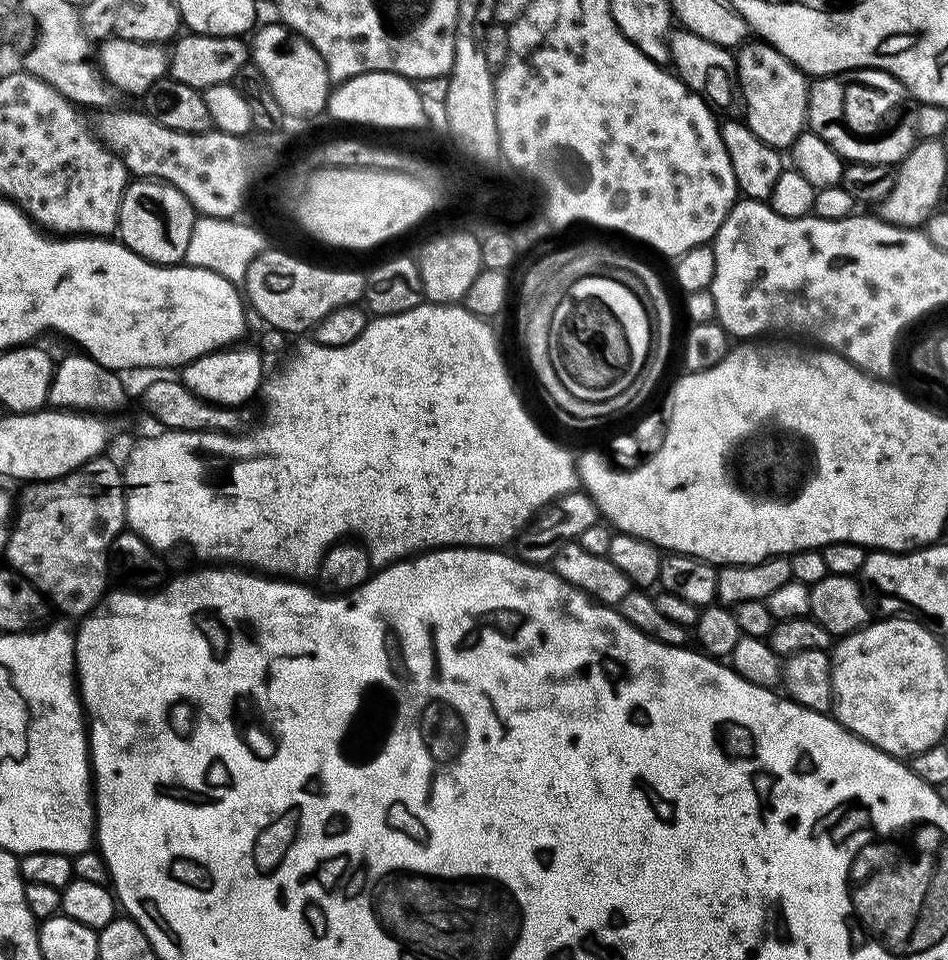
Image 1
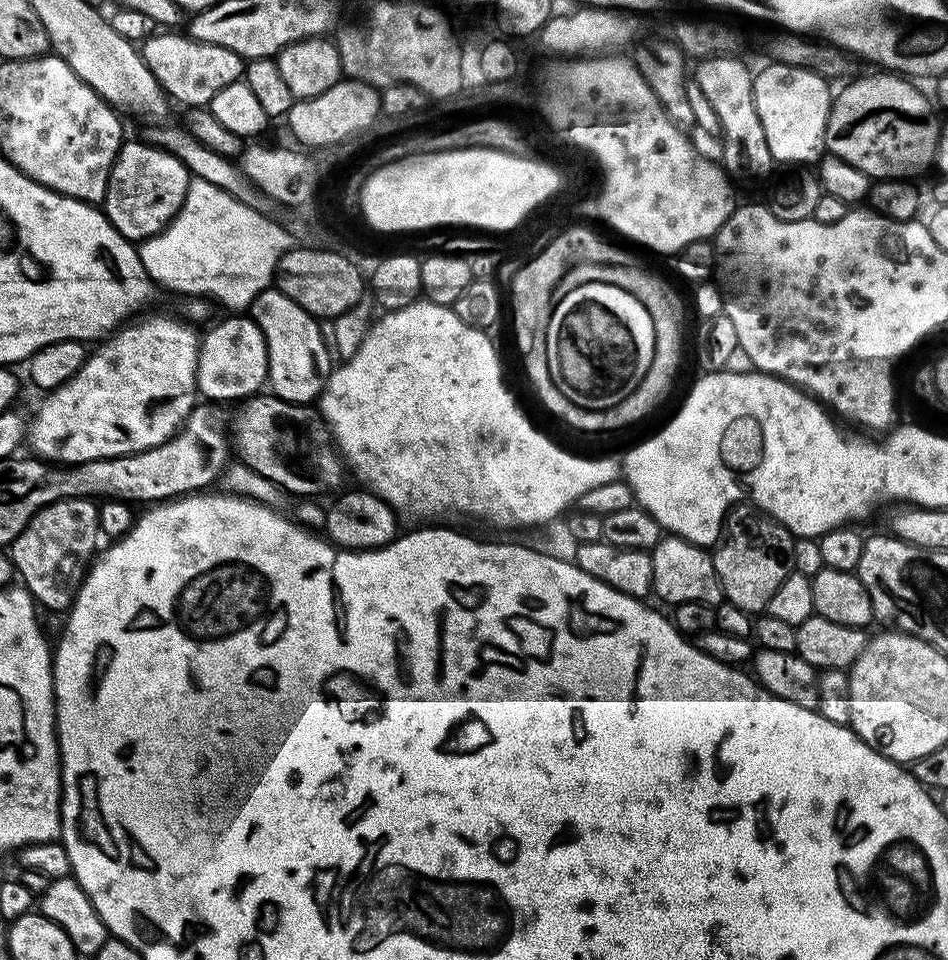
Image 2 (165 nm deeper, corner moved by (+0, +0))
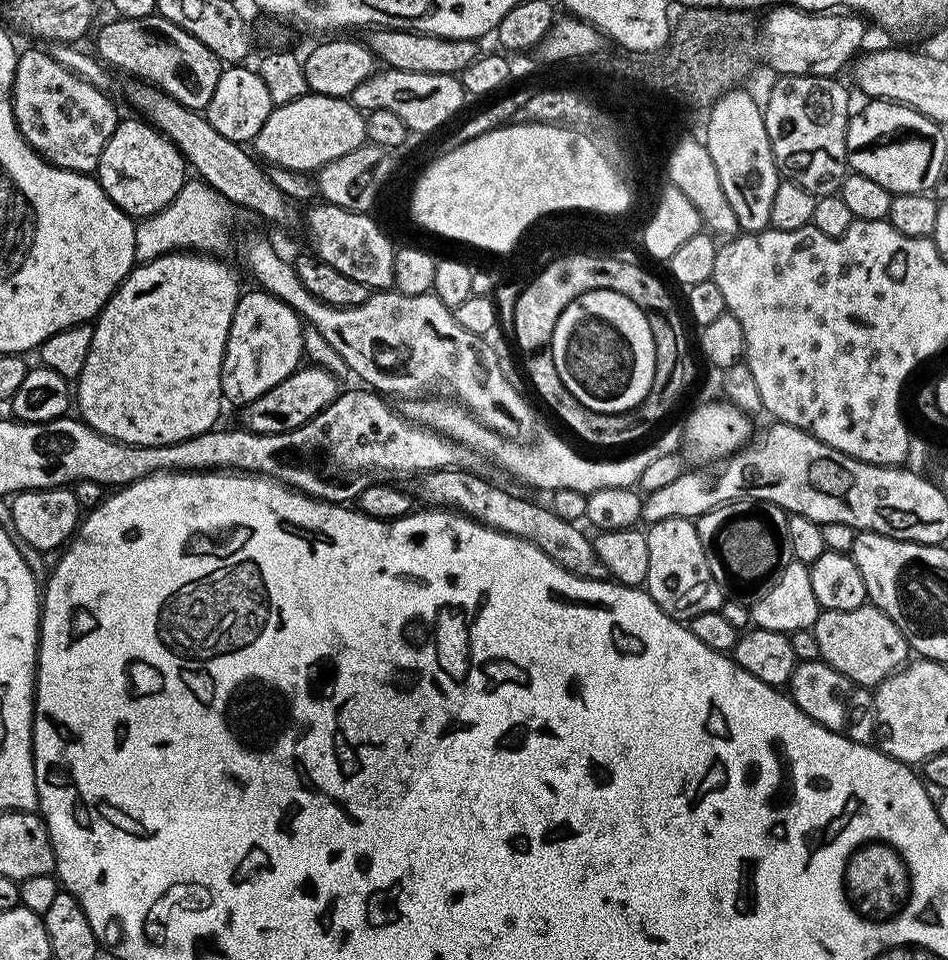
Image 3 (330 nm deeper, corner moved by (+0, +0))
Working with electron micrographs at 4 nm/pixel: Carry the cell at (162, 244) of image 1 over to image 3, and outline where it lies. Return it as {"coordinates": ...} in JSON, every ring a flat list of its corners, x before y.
{"coordinates":[[140,118,121,119,106,142,94,176,104,193,127,216,143,218,160,212,182,190,186,161,162,133]]}

